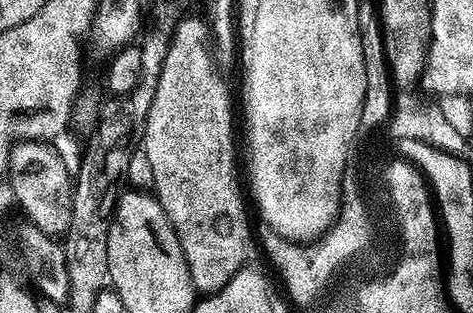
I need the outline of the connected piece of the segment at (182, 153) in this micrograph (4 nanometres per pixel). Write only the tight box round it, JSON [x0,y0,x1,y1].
[140,18,252,293]

